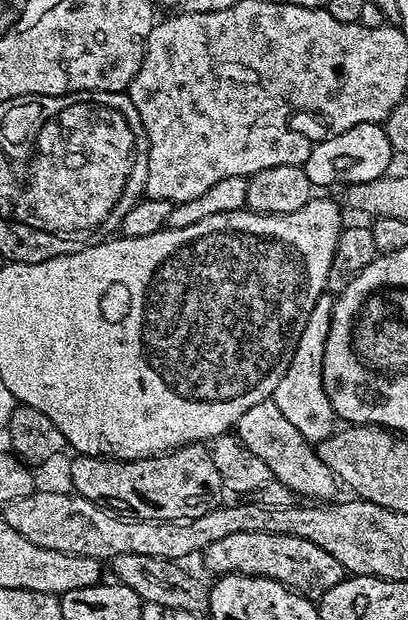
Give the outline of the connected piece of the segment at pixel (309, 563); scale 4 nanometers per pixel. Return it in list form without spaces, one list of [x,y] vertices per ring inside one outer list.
[[[230,534],[226,538],[221,538],[219,542],[210,542],[210,546],[202,553],[204,564],[215,574],[227,574],[237,572],[243,576],[261,576],[276,580],[279,584],[284,584],[301,596],[309,598],[319,598],[326,594],[334,586],[338,586],[340,580],[345,579],[344,568],[334,558],[334,554],[326,554],[322,546],[314,546],[314,542],[306,542],[302,538],[294,538],[286,534]]]

